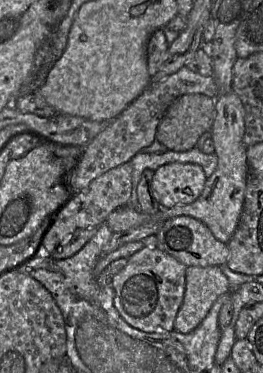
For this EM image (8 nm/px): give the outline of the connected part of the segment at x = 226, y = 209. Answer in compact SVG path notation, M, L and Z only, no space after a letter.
M234 91L219 94L215 99L216 115L211 129L212 140L218 163L213 174L207 178L204 189L194 202L173 208L161 208L155 214L146 214L129 205L114 210L106 223L113 233L124 233L149 223L164 223L178 216L190 216L204 223L214 237L228 244L241 216L247 182L247 147L244 143L245 109L241 99Z

